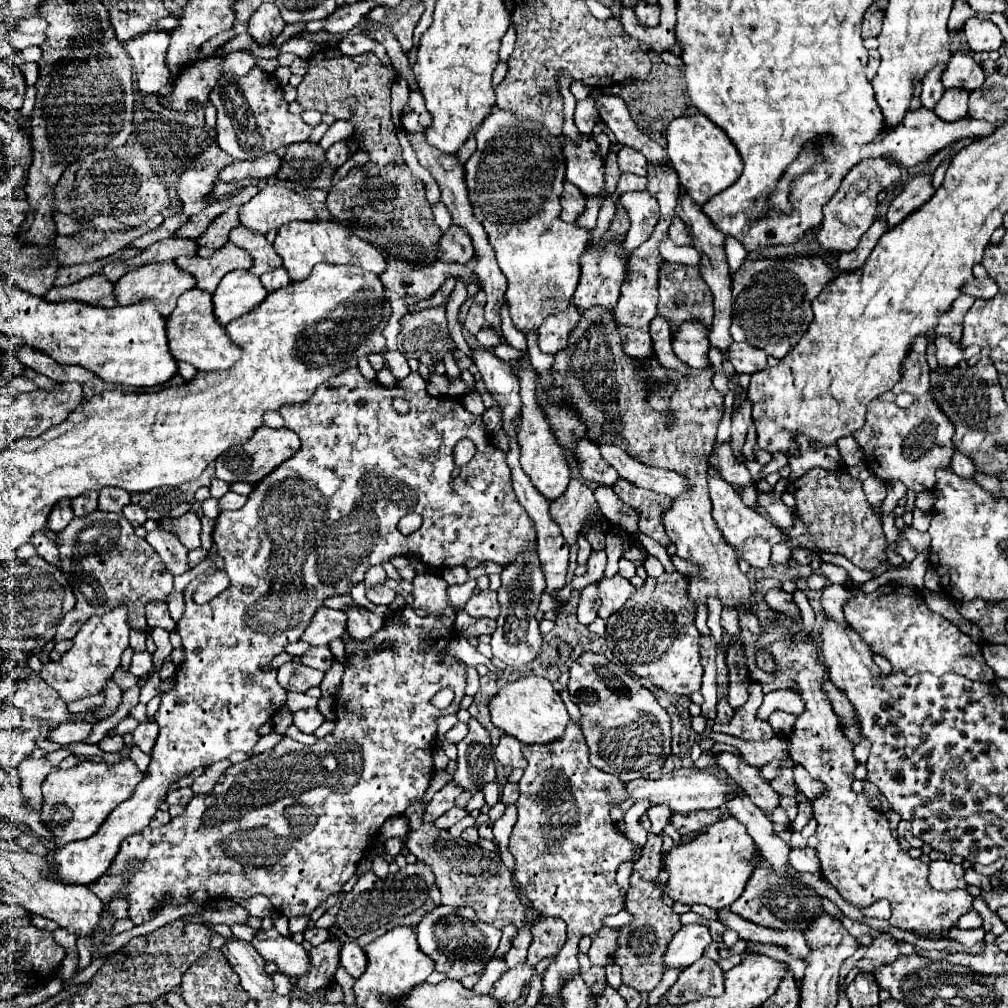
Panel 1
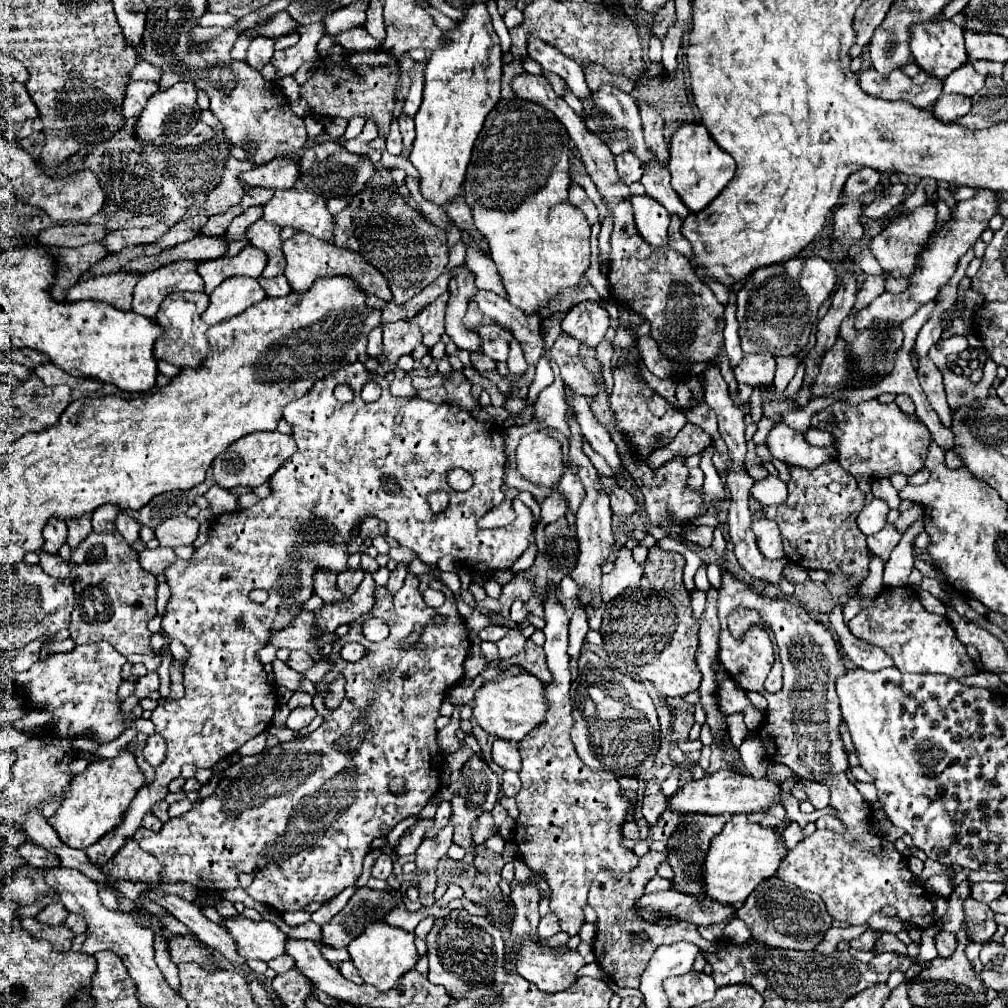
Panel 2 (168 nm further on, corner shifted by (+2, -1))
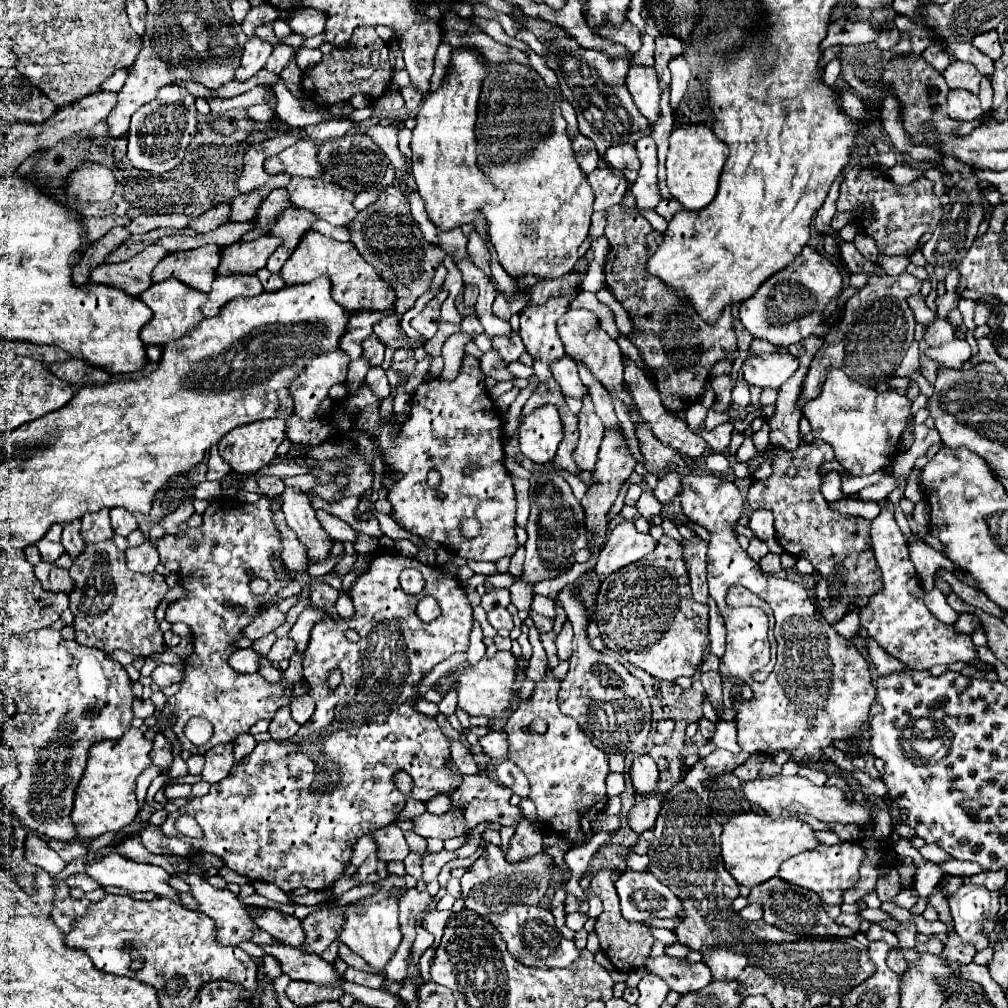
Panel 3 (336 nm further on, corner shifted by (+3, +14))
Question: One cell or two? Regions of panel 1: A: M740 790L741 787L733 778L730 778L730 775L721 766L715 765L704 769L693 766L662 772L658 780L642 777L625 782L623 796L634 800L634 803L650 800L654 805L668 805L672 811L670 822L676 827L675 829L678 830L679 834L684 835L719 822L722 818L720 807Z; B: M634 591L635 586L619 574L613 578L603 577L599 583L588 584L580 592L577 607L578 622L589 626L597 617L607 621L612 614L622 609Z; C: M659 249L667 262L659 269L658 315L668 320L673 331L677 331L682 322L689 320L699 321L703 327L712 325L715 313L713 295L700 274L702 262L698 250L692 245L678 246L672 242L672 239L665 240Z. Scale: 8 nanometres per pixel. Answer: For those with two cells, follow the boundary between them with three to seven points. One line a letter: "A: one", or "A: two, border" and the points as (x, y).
A: two, border (719, 808), (695, 811), (672, 813)
B: two, border (599, 583), (597, 585), (598, 600), (600, 602), (598, 616)
C: two, border (667, 262), (696, 266), (699, 269)

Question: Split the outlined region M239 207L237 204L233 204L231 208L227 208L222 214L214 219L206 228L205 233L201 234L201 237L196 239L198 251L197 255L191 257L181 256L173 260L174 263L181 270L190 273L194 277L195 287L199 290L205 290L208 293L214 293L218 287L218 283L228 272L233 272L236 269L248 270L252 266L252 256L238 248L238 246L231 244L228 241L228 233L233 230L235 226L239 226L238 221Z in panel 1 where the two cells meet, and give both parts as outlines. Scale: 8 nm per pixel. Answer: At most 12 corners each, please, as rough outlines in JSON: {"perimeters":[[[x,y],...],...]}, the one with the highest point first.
{"perimeters":[[[233,204],[196,239],[201,258],[227,245],[228,233],[239,226]],[[230,241],[209,258],[173,262],[194,277],[196,288],[214,293],[228,272],[248,270],[248,252]]]}

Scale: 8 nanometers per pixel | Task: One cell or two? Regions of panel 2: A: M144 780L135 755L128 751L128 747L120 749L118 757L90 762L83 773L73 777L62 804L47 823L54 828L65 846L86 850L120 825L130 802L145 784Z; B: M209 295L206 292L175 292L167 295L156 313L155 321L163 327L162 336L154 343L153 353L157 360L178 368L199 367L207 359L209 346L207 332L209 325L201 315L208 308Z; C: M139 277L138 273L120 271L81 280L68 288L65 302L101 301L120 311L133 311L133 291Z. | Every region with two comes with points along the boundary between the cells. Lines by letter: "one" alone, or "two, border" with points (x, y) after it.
A: one
B: one
C: one

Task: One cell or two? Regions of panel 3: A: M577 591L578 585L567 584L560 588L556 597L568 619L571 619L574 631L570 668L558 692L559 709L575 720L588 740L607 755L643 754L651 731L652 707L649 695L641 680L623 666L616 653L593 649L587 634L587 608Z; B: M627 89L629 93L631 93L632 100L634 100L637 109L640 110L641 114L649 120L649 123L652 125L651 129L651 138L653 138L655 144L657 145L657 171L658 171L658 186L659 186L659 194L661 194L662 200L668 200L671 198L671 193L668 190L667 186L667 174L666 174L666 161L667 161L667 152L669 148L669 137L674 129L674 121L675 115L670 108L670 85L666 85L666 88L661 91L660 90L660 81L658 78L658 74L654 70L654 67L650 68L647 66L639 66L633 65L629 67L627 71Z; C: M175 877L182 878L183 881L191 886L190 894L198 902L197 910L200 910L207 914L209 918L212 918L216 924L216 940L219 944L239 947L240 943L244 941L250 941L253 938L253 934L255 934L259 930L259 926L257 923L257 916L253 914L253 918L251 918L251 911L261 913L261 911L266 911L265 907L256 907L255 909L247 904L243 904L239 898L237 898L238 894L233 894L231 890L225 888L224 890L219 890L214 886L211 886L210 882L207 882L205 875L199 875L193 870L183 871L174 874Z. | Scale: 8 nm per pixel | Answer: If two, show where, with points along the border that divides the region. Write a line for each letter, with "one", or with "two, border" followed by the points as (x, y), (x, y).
A: one
B: two, border (662, 91), (658, 100), (660, 116), (652, 125)
C: one

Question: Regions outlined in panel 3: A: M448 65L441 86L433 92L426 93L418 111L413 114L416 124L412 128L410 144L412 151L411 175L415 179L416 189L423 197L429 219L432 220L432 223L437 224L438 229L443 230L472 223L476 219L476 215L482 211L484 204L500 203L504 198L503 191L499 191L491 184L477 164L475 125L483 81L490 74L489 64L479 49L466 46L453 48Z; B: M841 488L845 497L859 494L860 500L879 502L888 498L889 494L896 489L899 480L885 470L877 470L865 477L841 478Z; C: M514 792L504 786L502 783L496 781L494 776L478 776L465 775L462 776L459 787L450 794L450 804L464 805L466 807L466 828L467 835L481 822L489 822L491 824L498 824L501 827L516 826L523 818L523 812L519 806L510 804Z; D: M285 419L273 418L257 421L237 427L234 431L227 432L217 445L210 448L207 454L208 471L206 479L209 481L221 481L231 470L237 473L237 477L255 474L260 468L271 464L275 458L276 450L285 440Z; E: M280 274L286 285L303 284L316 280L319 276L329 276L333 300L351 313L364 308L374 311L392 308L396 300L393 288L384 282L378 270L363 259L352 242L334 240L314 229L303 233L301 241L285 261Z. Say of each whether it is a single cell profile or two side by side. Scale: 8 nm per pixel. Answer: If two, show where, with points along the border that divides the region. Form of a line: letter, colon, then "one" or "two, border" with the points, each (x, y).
A: one
B: two, border (888, 475), (885, 475), (875, 483), (863, 486), (857, 492)
C: one
D: two, border (217, 445), (218, 454), (232, 469)
E: one

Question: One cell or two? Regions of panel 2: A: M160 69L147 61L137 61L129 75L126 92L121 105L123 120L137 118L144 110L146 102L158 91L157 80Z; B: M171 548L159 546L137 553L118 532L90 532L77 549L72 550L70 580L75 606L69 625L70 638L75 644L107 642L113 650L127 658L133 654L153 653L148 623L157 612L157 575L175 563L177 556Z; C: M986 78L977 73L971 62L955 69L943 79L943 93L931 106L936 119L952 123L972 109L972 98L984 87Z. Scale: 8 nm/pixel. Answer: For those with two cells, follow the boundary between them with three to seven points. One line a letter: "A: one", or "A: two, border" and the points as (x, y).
A: two, border (129, 82), (133, 80), (156, 82)
B: two, border (139, 553), (137, 555), (139, 564), (155, 576)
C: two, border (943, 93), (958, 93), (971, 98)

